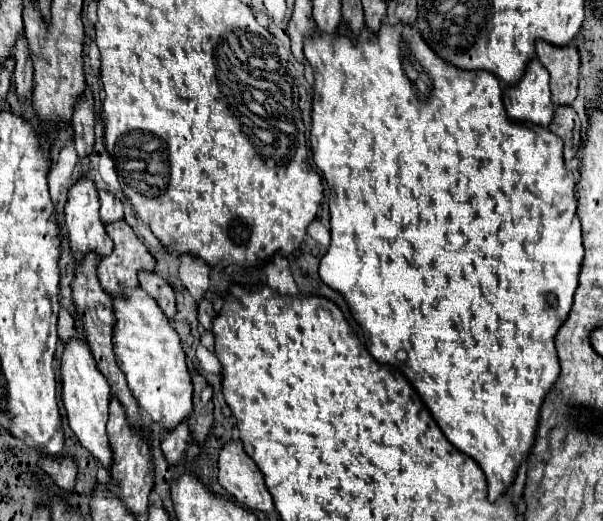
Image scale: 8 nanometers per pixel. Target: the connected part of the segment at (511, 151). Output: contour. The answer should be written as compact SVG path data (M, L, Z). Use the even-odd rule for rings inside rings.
M388 23L382 25L382 29L374 35L370 31L362 31L360 37L350 35L348 27L338 27L338 31L330 37L330 35L316 35L314 39L306 39L304 43L304 55L308 59L308 63L312 65L314 71L314 113L312 113L312 151L314 151L314 163L318 165L318 169L322 169L322 175L330 187L330 197L328 197L328 205L330 205L330 231L332 231L332 243L326 251L326 255L320 259L320 277L324 279L326 285L330 285L332 289L340 291L344 295L344 299L350 305L350 311L354 313L356 321L362 325L364 329L364 343L366 347L372 351L372 355L376 359L380 359L380 363L388 363L392 367L396 367L398 371L402 371L402 375L406 375L406 379L410 381L412 387L416 387L416 391L422 395L426 407L430 407L430 413L434 415L438 427L442 429L442 433L446 435L446 439L462 453L474 457L474 461L480 465L480 469L484 471L486 479L488 479L488 497L494 503L498 497L502 497L514 483L516 471L520 467L520 463L528 457L528 453L532 451L534 443L536 443L536 427L538 427L538 419L540 419L540 407L542 401L546 397L546 393L554 387L556 379L558 379L558 357L556 357L556 349L554 349L554 337L556 331L560 329L560 325L564 323L570 307L572 307L572 295L576 291L576 283L578 283L578 271L580 271L580 263L584 257L584 247L582 247L582 231L580 231L580 221L576 217L576 197L574 197L574 185L576 179L574 175L564 167L564 159L562 159L562 141L550 133L548 129L542 127L524 127L522 123L512 123L512 119L508 119L504 105L502 105L502 87L498 77L494 77L488 71L462 71L458 67L450 67L448 63L444 63L442 59L438 59L438 55L434 55L432 51L428 51L426 43L422 43L422 37L416 33L416 27L406 27L406 25L398 25L398 27L388 27Z

